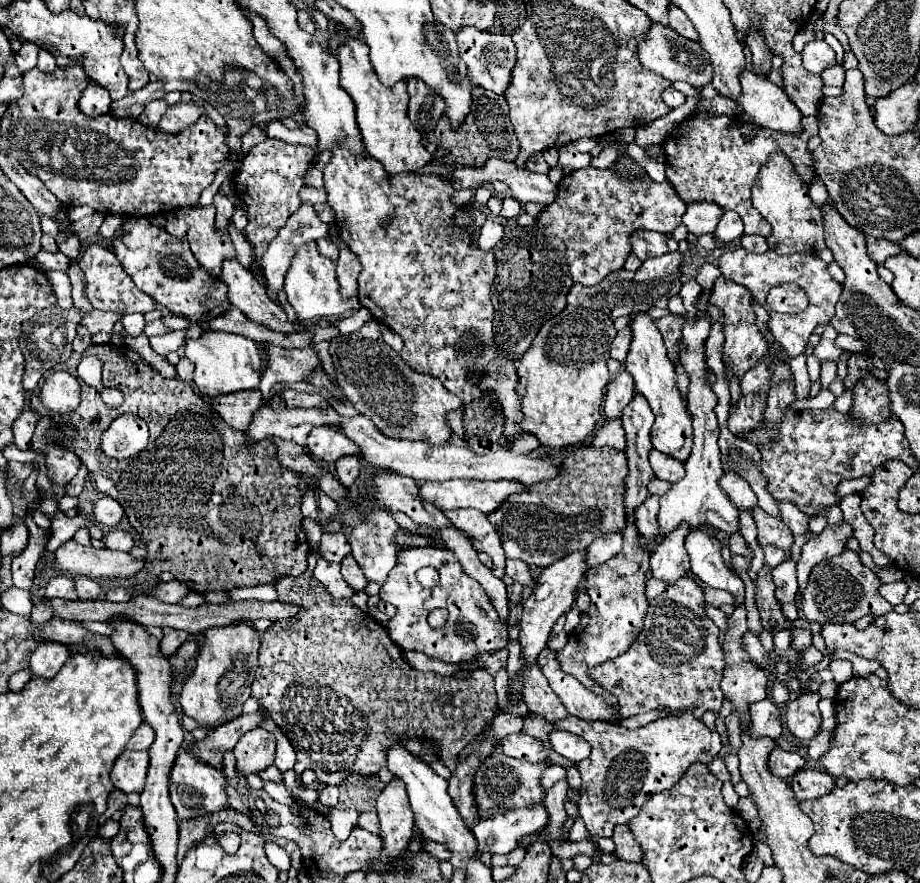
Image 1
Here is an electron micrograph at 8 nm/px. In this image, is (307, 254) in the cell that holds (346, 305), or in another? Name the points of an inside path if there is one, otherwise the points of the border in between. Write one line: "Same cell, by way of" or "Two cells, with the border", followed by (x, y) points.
Same cell, by way of (322, 309), (303, 287)

